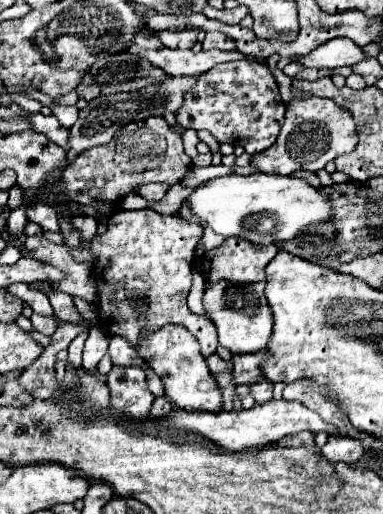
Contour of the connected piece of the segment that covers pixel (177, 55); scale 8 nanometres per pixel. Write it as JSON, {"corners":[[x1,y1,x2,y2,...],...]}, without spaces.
{"corners":[[136,34,136,38,132,40,132,44,128,46,128,50,132,56,142,56,146,58,150,64,162,68,166,74,172,76,194,76,200,72,210,70,214,64,220,62,230,62,230,60,242,60,248,58,238,50,232,52,222,52,222,50,200,50,200,52,192,52,192,50,172,50,166,48,156,34]]}

